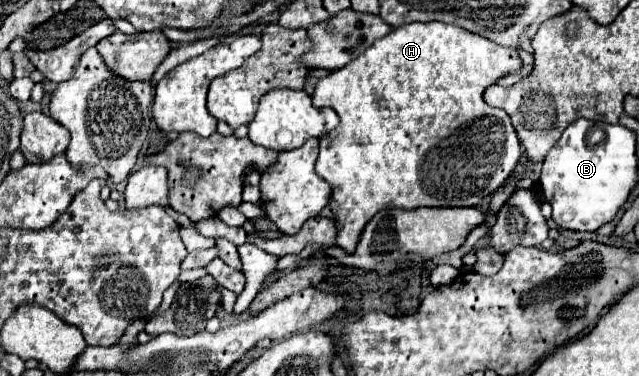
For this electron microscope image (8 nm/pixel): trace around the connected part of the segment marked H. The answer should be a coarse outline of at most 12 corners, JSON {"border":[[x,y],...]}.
{"border":[[411,22],[315,84],[337,246],[477,206],[521,144],[519,48]]}

